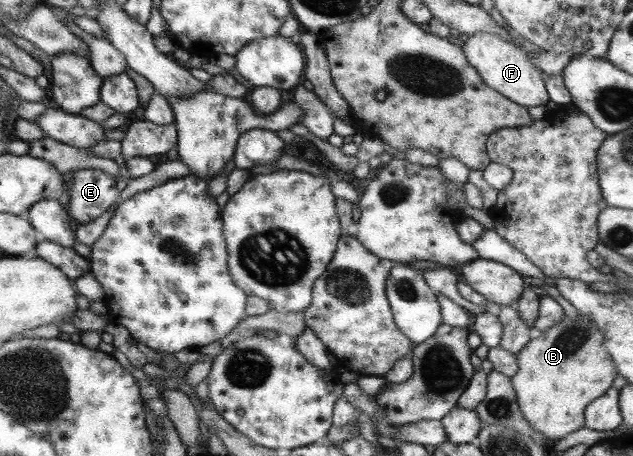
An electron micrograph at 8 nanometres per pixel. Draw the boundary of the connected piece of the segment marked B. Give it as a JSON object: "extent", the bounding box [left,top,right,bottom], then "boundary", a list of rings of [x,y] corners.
{"extent":[510,314,617,440],"boundary":[[[579,314],[579,321],[563,315],[563,319],[539,334],[533,333],[526,346],[515,355],[517,370],[510,377],[515,390],[515,399],[521,415],[532,430],[539,432],[550,440],[560,440],[574,430],[583,426],[584,409],[595,398],[602,396],[611,385],[617,370],[611,356],[603,347],[602,333],[585,316]]]}

